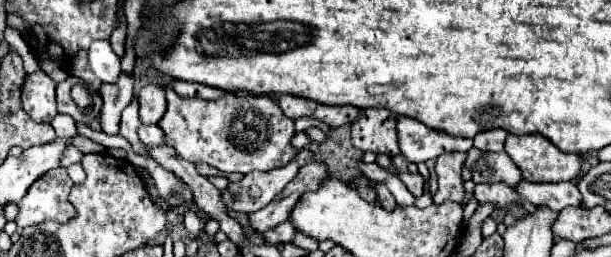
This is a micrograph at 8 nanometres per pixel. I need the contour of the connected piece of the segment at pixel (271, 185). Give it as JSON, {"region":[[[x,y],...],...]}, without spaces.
{"region":[[[298,162],[290,166],[268,170],[268,172],[250,172],[240,182],[228,182],[226,190],[220,190],[222,202],[232,212],[252,214],[264,208],[282,188],[298,174]]]}

